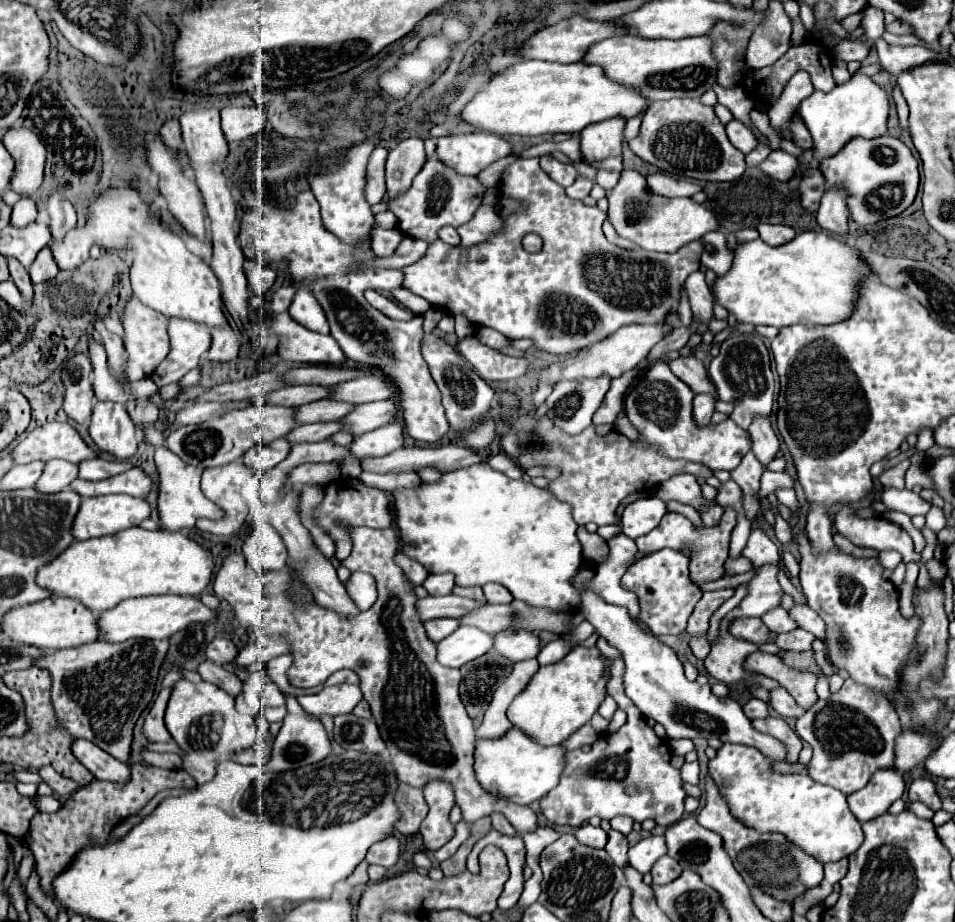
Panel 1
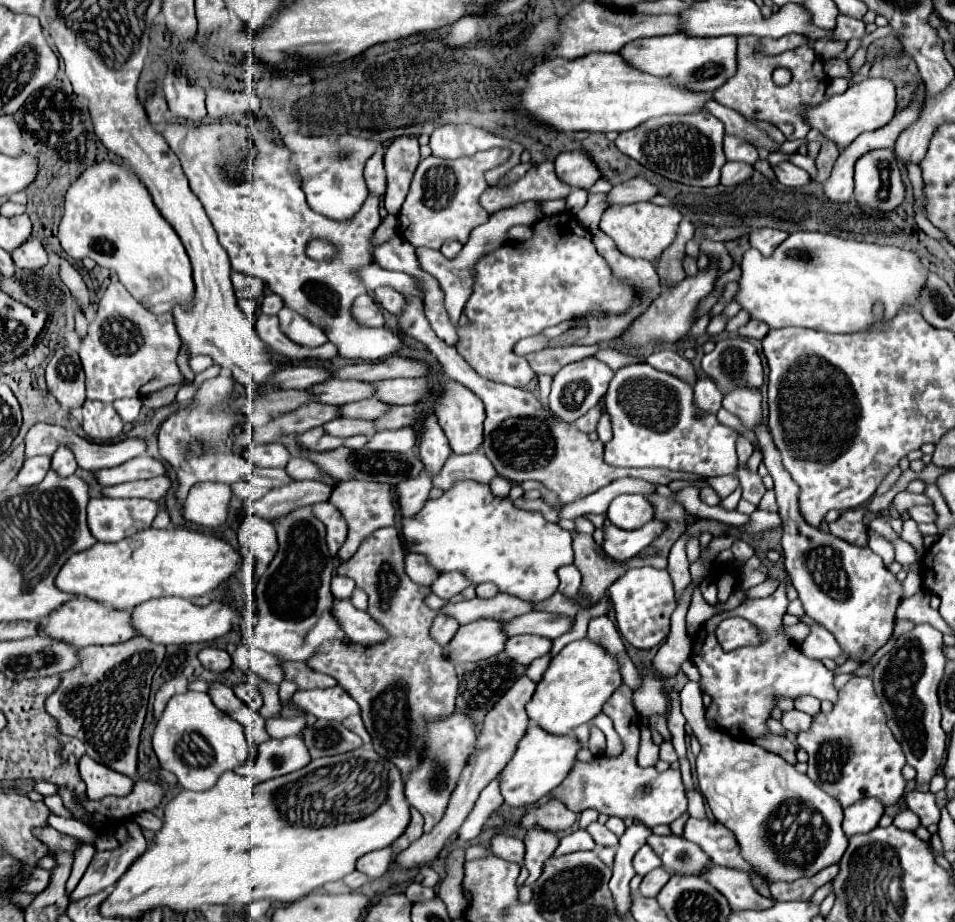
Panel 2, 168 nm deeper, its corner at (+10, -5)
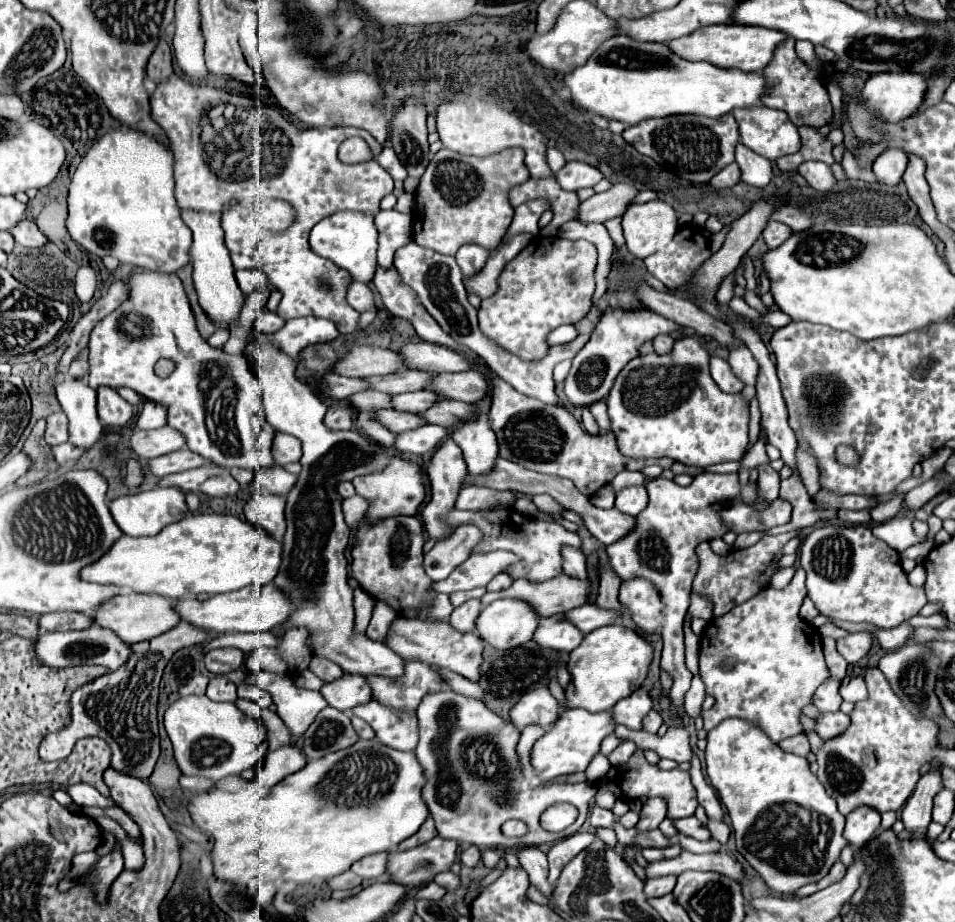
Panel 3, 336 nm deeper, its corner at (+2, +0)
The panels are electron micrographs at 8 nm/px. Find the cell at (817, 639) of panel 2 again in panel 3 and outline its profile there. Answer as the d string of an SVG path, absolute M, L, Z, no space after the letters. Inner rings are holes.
M859 632L859 634L849 634L847 638L837 640L837 650L839 654L849 662L855 664L859 662L863 656L867 656L867 652L873 646L873 636L869 632Z

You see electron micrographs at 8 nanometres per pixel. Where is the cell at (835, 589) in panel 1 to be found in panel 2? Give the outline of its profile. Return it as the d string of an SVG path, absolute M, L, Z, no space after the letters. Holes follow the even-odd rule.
M759 425L755 433L759 445L763 447L763 463L775 481L777 507L783 529L783 561L787 573L793 579L793 587L799 593L799 601L803 603L805 613L815 623L823 625L835 635L837 643L849 659L867 663L889 641L893 633L895 609L903 599L901 583L885 569L881 557L875 555L869 547L845 543L831 533L823 533L815 527L811 529L811 525L803 523L797 505L797 487L791 475L783 469L779 451L775 449L769 431Z

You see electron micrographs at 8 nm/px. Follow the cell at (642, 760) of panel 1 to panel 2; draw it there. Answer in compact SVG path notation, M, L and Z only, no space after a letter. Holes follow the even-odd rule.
M619 685L617 691L603 705L603 713L611 717L617 735L621 737L623 751L615 757L595 755L593 761L583 763L575 761L575 767L563 779L559 787L549 793L549 799L561 801L573 813L583 813L585 809L595 809L609 817L619 819L637 819L647 827L657 827L663 823L673 823L679 815L687 811L687 797L683 791L681 773L667 769L657 771L655 767L639 767L637 751L639 751L639 715L633 711L631 703L633 691L627 685Z

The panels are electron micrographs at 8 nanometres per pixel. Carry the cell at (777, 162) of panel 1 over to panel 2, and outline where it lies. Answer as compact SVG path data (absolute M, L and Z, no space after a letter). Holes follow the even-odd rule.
M783 161L783 163L773 165L773 173L775 173L777 181L783 183L783 185L787 185L787 187L799 187L799 185L805 185L805 183L811 181L811 177L809 177L807 171L795 167L789 161Z

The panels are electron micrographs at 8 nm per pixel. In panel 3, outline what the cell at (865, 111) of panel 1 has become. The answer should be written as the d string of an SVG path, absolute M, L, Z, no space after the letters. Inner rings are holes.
M883 72L865 82L861 98L869 110L883 114L887 122L899 122L921 108L927 90L929 80L921 74Z

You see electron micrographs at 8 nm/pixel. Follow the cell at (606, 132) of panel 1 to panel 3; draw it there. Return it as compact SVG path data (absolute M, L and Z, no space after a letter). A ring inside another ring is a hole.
M567 162L567 166L563 166L563 170L555 174L559 186L571 192L577 192L581 188L593 188L601 178L603 174L585 162Z

